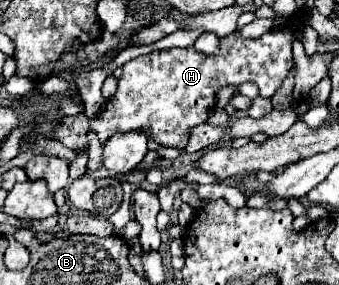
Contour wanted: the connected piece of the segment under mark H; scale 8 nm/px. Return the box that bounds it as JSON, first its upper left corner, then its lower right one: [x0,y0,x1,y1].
[31,21,299,151]

